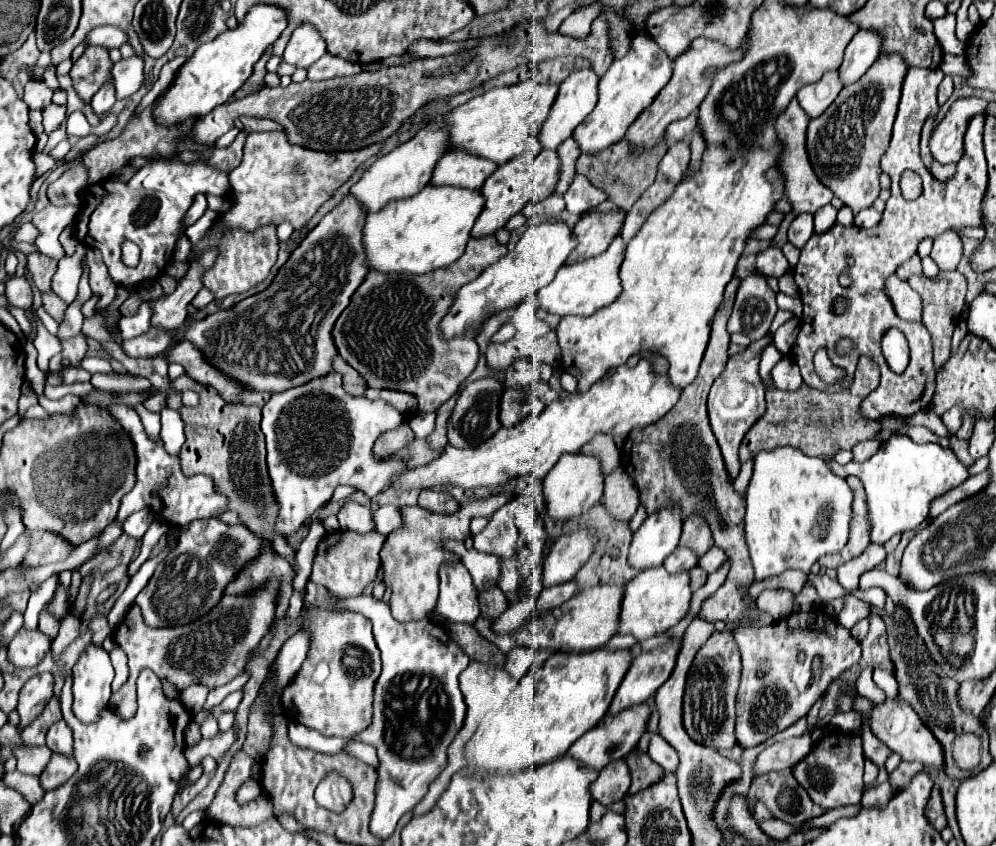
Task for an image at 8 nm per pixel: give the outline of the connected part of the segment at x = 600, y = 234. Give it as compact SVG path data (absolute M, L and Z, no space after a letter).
M623 210L607 214L601 212L583 214L583 218L573 228L573 238L577 240L577 246L573 248L565 264L575 264L579 260L603 254L609 248L613 236L621 230L623 220L625 220Z

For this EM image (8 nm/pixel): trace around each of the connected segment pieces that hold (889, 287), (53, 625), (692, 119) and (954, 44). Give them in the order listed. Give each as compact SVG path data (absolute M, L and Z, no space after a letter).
M895 274L887 278L885 290L895 306L895 312L909 322L921 322L921 312L923 312L923 302L919 296L911 290L911 286L905 280L899 280Z
M43 608L43 612L39 614L39 630L41 632L45 632L47 636L51 636L51 638L55 638L57 636L57 632L59 632L59 624L57 624L57 620L49 614L45 614L45 608Z
M693 112L691 116L683 118L683 120L675 120L675 124L667 126L667 132L663 134L663 140L687 140L691 136L691 132L695 130L697 124L697 114Z
M947 13L943 18L933 20L933 28L935 28L935 36L937 36L937 40L945 52L963 54L965 44L961 44L955 36L955 22L957 22L956 15Z

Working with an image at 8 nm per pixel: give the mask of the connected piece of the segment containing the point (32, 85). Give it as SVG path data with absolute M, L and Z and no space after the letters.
M29 80L27 86L25 86L25 96L23 100L27 102L29 108L45 108L49 102L51 102L51 96L53 96L53 90L43 84L41 80Z

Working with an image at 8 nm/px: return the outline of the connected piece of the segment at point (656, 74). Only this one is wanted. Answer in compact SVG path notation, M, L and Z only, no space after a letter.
M645 32L637 34L631 42L631 50L627 52L627 56L623 56L623 60L613 60L607 74L599 80L597 106L573 132L581 154L601 152L603 148L619 142L631 122L653 102L657 92L669 82L671 72L671 60L659 48L659 44L655 44L655 40L651 40L651 36L647 36Z

